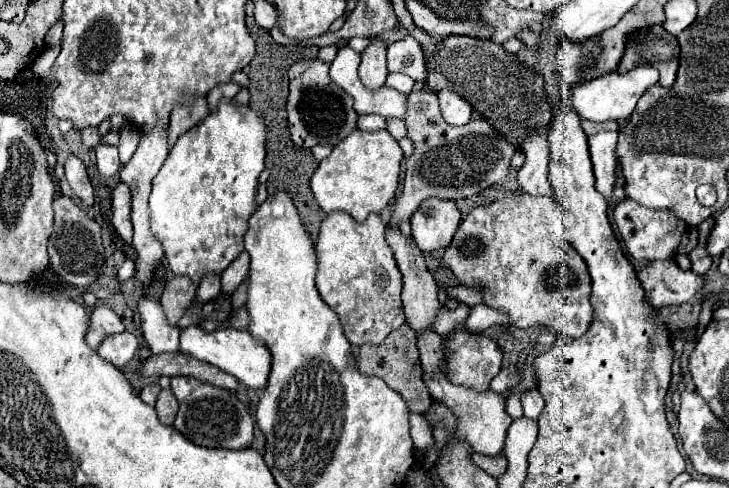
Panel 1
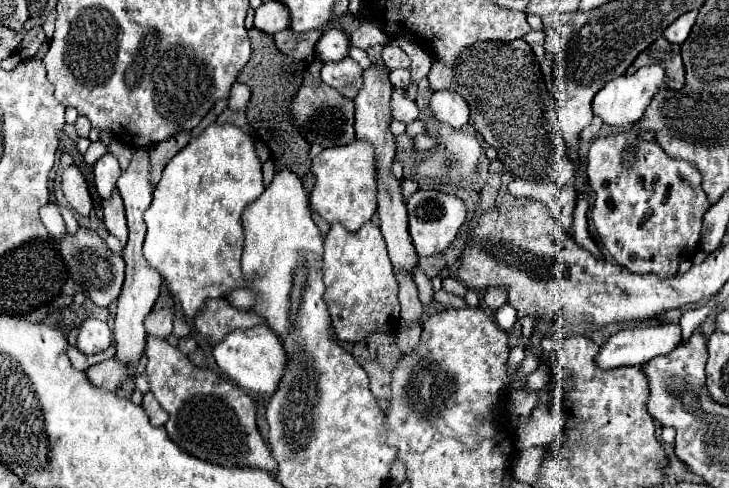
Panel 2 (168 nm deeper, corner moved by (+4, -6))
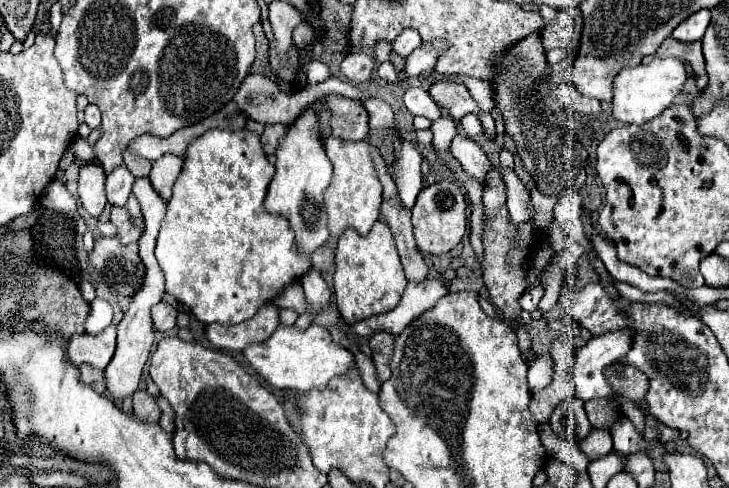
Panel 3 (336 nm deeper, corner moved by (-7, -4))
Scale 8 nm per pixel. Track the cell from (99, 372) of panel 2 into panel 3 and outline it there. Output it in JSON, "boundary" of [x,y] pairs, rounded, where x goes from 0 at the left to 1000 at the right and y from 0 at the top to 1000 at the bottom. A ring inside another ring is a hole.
{"boundary":[[[111,748],[108,760],[111,760],[111,777],[117,785],[122,785],[130,801],[134,805],[145,801],[144,760],[136,760],[136,756],[125,752],[125,748]]]}

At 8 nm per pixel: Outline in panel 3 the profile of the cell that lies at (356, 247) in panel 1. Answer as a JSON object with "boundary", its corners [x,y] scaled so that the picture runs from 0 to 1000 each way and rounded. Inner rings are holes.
{"boundary":[[[517,453],[501,486],[495,486],[481,465],[468,477],[460,514],[457,592],[460,592],[462,633],[476,666],[487,666],[503,650],[542,633],[550,617],[556,588],[558,572],[553,564],[553,543],[547,535],[542,494],[531,457]]]}

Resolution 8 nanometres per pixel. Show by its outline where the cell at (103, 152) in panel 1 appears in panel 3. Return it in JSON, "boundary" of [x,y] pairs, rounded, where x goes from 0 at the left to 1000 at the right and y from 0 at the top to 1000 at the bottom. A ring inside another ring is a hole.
{"boundary":[[[163,338],[158,342],[150,359],[147,359],[147,412],[152,420],[169,420],[180,395],[180,379],[182,379],[185,363],[174,350],[171,338]]]}

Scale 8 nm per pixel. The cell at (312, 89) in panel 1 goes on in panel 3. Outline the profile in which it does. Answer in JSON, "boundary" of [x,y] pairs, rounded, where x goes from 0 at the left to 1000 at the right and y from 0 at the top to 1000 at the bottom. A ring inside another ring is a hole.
{"boundary":[[[449,195],[443,223],[454,232],[454,268],[473,289],[498,289],[506,277],[506,236],[495,207]]]}

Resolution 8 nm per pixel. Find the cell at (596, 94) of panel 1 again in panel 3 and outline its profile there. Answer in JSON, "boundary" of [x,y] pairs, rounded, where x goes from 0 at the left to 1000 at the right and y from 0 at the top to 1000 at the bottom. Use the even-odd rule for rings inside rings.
{"boundary":[[[896,121],[890,133],[855,141],[841,166],[841,240],[852,252],[885,252],[912,227],[942,166],[931,121]]]}

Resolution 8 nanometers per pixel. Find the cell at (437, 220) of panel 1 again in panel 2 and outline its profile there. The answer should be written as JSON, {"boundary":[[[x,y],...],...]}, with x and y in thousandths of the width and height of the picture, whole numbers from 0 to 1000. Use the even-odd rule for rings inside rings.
{"boundary":[[[573,387],[560,408],[560,473],[576,527],[587,527],[615,510],[636,449],[639,449],[639,424],[634,408],[628,408],[626,400],[615,400],[595,387]]]}

